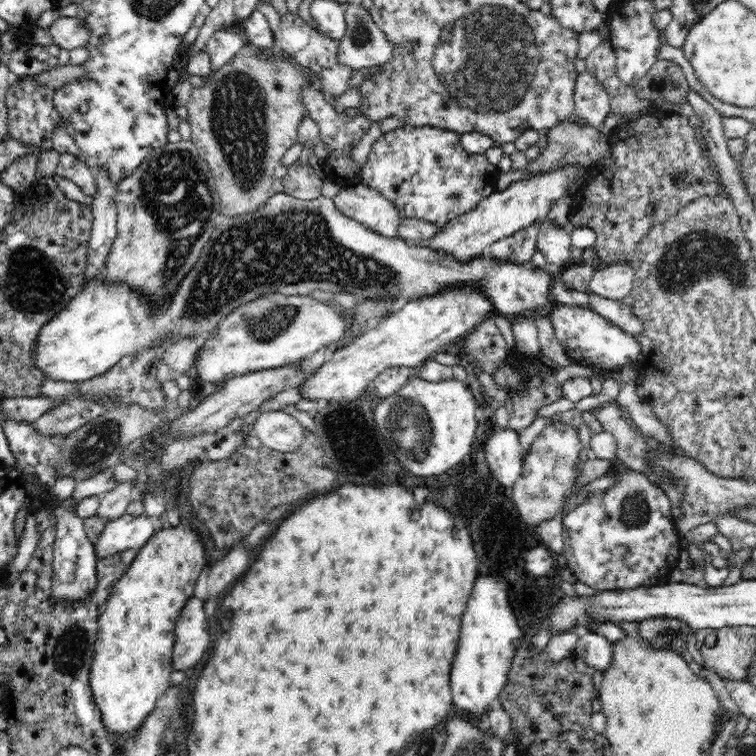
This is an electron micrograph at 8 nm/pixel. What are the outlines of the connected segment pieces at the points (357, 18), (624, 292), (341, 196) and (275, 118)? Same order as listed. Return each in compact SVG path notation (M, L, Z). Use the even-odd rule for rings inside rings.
M344 4L348 21L346 36L338 41L338 59L354 69L384 66L394 58L394 45L366 10Z
M614 264L597 268L590 280L589 293L614 301L623 301L631 295L634 269L630 264Z
M362 182L342 187L333 202L342 214L364 226L390 238L398 237L398 228L404 218L400 208Z
M250 42L244 43L240 50L234 55L232 60L229 60L226 64L223 64L220 68L212 71L203 77L203 83L197 87L192 87L190 99L185 104L186 110L188 111L187 122L191 128L191 141L198 147L200 156L208 162L211 173L214 175L214 181L216 181L217 192L219 194L220 213L227 217L236 217L244 213L251 213L258 210L263 204L275 193L272 189L272 181L274 180L274 172L276 168L282 165L282 157L286 154L287 150L294 144L298 138L298 127L300 126L301 120L304 116L308 116L308 109L306 109L306 103L304 103L305 88L306 86L312 87L313 90L322 93L324 100L329 103L336 104L339 96L331 96L320 82L310 74L306 74L306 70L302 68L302 65L291 60L286 54L282 53L277 48L274 48L272 54L264 56L262 54L262 48L254 46Z

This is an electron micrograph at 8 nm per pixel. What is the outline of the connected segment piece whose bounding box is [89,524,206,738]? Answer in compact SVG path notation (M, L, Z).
M179 524L158 530L138 550L129 570L116 582L114 592L97 620L97 639L89 676L92 696L108 734L121 738L131 736L144 724L162 693L171 685L170 674L175 670L172 665L175 624L184 603L193 596L194 584L204 566L206 560L200 537L190 527Z

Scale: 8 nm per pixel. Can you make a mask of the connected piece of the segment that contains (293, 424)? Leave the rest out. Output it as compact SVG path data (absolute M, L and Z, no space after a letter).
M281 410L262 414L252 426L252 435L258 436L264 446L278 452L299 450L306 431L292 414Z

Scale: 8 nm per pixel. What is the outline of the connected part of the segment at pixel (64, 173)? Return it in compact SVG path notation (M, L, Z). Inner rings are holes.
M60 154L60 160L54 174L74 182L78 188L86 195L95 195L95 180L93 169L71 154Z

